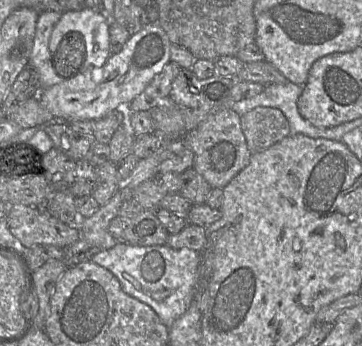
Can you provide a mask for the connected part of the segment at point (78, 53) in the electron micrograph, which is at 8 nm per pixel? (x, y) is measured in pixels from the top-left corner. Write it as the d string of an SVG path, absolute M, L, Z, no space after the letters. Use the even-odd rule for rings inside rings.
M69 31L64 34L52 53L52 63L56 73L65 79L77 75L86 61L86 54L81 31Z

